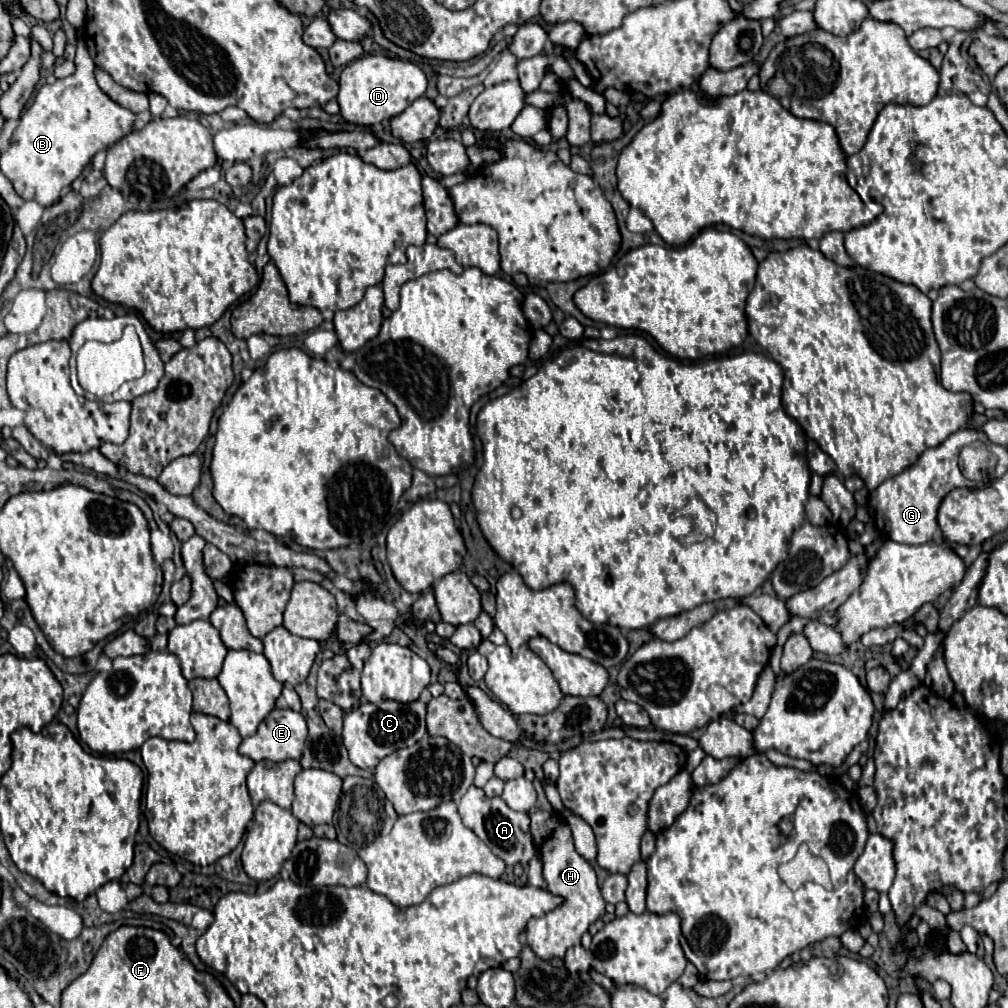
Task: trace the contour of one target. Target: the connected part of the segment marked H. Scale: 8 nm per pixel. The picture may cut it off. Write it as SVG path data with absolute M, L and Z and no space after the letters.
M542 808L528 812L528 816L530 816L532 842L544 864L542 874L546 880L546 890L552 892L554 896L564 898L564 902L556 906L552 912L546 912L542 918L528 920L526 936L530 948L538 958L542 960L550 960L554 956L562 958L570 946L580 944L580 938L588 930L588 926L606 914L604 910L606 902L600 894L594 868L574 848L574 840L568 824L556 812L548 812Z

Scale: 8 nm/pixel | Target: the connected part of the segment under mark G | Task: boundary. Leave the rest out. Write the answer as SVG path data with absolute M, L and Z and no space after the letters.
M958 430L950 434L940 446L928 448L916 464L906 468L902 474L888 478L876 488L880 512L880 534L900 544L926 544L938 530L936 512L942 498L954 488L978 488L978 482L972 482L962 476L958 468L958 454L966 444L974 440L988 440L980 430Z

